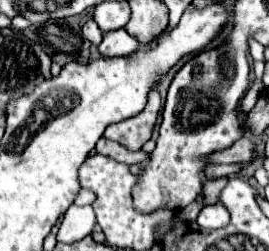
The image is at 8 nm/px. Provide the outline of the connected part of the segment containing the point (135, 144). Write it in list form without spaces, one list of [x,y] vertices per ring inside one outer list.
[[[154,89],[150,93],[150,97],[148,97],[146,109],[140,115],[110,125],[106,129],[106,133],[104,133],[104,137],[112,139],[112,141],[116,141],[120,145],[124,145],[130,151],[138,151],[152,137],[152,129],[156,125],[158,109],[160,109],[160,95]]]

